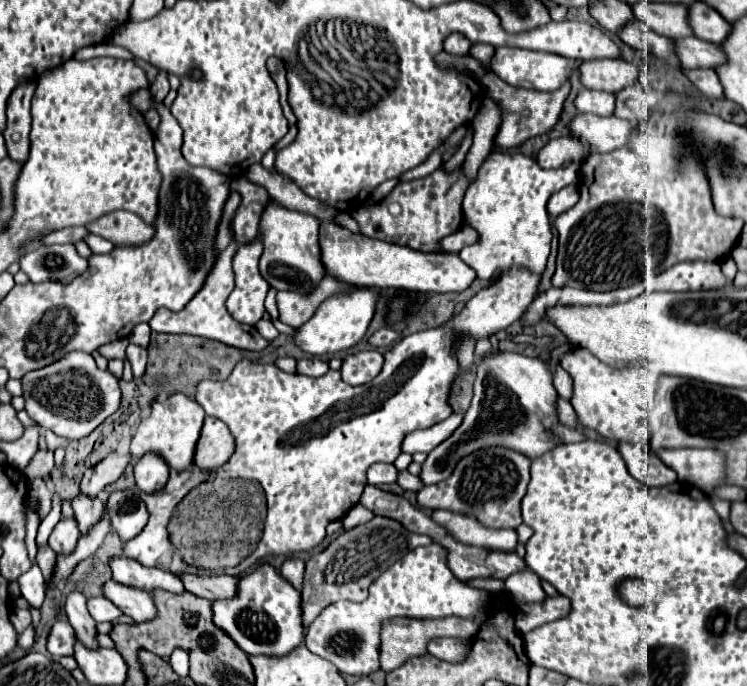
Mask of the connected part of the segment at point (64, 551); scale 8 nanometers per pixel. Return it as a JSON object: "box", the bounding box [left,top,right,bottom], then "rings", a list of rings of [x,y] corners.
{"box":[48,518,80,556],"rings":[[[62,518],[56,524],[56,528],[52,530],[48,544],[58,556],[70,556],[76,550],[78,538],[80,538],[80,532],[78,532],[76,520],[74,518]]]}

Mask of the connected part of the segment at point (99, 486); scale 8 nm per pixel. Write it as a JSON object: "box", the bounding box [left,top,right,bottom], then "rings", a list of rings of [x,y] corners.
{"box":[80,452,130,498],"rings":[[[116,452],[106,456],[100,464],[84,472],[84,478],[80,482],[80,494],[90,498],[98,496],[110,482],[116,482],[120,478],[128,462],[130,462],[130,456],[120,456]]]}

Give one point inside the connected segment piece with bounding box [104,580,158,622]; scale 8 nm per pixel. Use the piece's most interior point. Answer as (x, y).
(138, 604)

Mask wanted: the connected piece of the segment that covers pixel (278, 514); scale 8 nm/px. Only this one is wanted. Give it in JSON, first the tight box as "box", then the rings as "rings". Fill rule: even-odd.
{"box":[124,268,540,576],"rings":[[[514,268],[514,272],[506,272],[506,276],[498,278],[492,286],[482,288],[472,300],[466,302],[460,314],[454,314],[444,324],[410,334],[402,338],[398,344],[394,344],[386,354],[386,362],[382,372],[364,386],[350,388],[348,384],[342,384],[340,372],[330,370],[328,374],[320,378],[310,378],[302,374],[286,374],[274,364],[258,364],[250,360],[242,360],[236,364],[232,374],[222,380],[204,380],[198,384],[196,402],[204,408],[208,416],[216,416],[222,422],[228,424],[230,432],[236,438],[236,452],[232,458],[220,466],[218,470],[210,472],[198,470],[196,466],[190,472],[170,472],[170,480],[164,488],[164,492],[156,494],[144,494],[140,492],[142,500],[148,506],[150,520],[146,528],[128,540],[124,544],[124,556],[132,558],[144,566],[154,566],[168,570],[176,576],[182,574],[196,574],[198,568],[190,568],[182,564],[182,558],[178,552],[174,552],[168,536],[166,536],[166,520],[170,520],[174,512],[174,504],[182,500],[184,492],[190,492],[192,486],[198,486],[202,480],[210,480],[214,476],[242,476],[250,480],[258,480],[264,486],[266,500],[268,500],[268,518],[266,528],[262,534],[262,540],[258,542],[258,548],[254,554],[250,554],[250,560],[244,560],[242,566],[230,568],[230,570],[218,570],[218,574],[248,574],[258,562],[262,562],[266,556],[292,556],[298,552],[310,552],[314,550],[326,536],[326,526],[334,520],[344,518],[344,514],[358,504],[362,490],[366,486],[366,470],[374,462],[394,462],[402,452],[402,440],[406,434],[418,430],[418,428],[430,428],[442,420],[446,420],[454,410],[448,402],[450,398],[450,386],[460,372],[460,364],[456,358],[456,348],[460,340],[484,340],[496,334],[498,330],[506,330],[512,322],[520,320],[528,304],[532,302],[536,288],[538,288],[540,276],[530,276],[528,272],[522,272],[522,268]]]}

